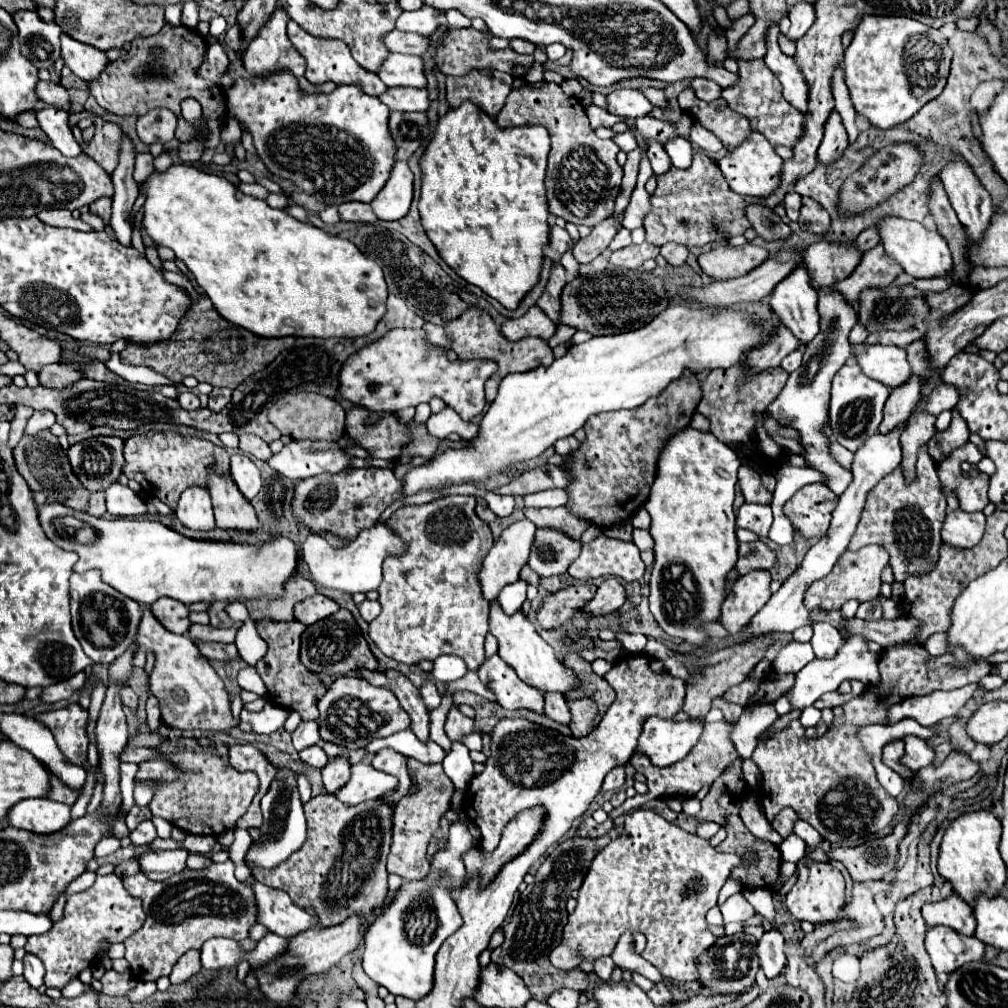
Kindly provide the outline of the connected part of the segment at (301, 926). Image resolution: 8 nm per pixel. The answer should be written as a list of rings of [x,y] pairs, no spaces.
[[[255,883],[251,887],[257,899],[259,923],[263,923],[271,933],[293,939],[297,933],[303,933],[317,925],[317,917],[297,907],[285,891],[271,889],[263,883]]]

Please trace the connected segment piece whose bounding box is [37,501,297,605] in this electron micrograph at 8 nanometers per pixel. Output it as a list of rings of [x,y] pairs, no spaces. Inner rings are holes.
[[[49,501],[39,505],[37,511],[45,535],[57,547],[73,549],[79,555],[79,561],[73,567],[75,573],[97,569],[107,585],[141,605],[151,605],[161,597],[171,597],[185,605],[195,601],[237,601],[239,597],[253,599],[261,595],[279,597],[287,579],[297,575],[295,543],[291,543],[287,537],[275,537],[257,551],[257,545],[247,543],[237,545],[221,541],[195,541],[179,535],[159,521],[149,519],[97,519],[85,511],[73,511],[67,509],[67,505]],[[67,515],[91,525],[91,529],[97,533],[97,539],[83,545],[59,537],[59,531],[55,529],[57,519]]]

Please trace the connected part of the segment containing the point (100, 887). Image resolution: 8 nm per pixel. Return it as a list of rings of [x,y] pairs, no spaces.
[[[117,875],[97,877],[95,885],[87,891],[67,897],[65,915],[43,935],[31,935],[27,939],[25,951],[39,957],[47,969],[45,987],[63,989],[71,979],[75,979],[83,969],[91,967],[101,951],[101,943],[119,943],[141,929],[145,913],[141,901],[129,895]]]

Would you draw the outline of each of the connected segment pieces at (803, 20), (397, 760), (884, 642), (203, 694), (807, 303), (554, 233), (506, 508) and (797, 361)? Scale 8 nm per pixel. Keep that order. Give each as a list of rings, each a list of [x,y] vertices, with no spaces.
[[[799,1],[791,7],[789,11],[789,19],[791,19],[791,29],[789,29],[789,39],[797,41],[801,39],[807,29],[815,23],[815,5],[809,1]]]
[[[381,749],[373,757],[373,767],[379,771],[385,771],[389,775],[399,777],[399,789],[385,795],[389,801],[397,803],[403,795],[407,795],[407,791],[411,787],[411,777],[407,773],[407,757],[405,755],[397,753],[395,749]]]
[[[853,619],[847,625],[851,635],[865,635],[869,641],[875,641],[881,647],[893,647],[901,645],[903,641],[911,641],[915,637],[915,629],[919,629],[919,621],[911,619],[881,619],[881,621],[863,621]]]
[[[149,609],[143,611],[143,619],[139,623],[139,631],[135,635],[135,643],[143,651],[153,651],[157,655],[155,673],[149,677],[149,689],[159,699],[161,719],[167,727],[175,727],[181,731],[231,731],[239,725],[239,721],[231,713],[229,693],[209,665],[209,661],[199,653],[193,641],[185,635],[167,633],[163,625],[153,617]]]
[[[799,265],[799,269],[795,269],[775,287],[769,303],[779,315],[781,323],[803,347],[819,333],[817,291],[809,285],[809,273],[805,265]]]
[[[553,225],[553,227],[551,227],[551,243],[549,243],[549,245],[551,245],[553,249],[557,249],[557,251],[563,255],[563,253],[569,251],[575,243],[573,243],[573,239],[569,237],[569,233],[567,233],[565,229]]]
[[[487,493],[485,501],[489,505],[489,509],[497,515],[497,517],[507,517],[513,513],[515,507],[515,499],[509,495],[495,495],[495,493]]]
[[[795,349],[793,353],[789,353],[789,355],[781,361],[781,367],[783,367],[787,373],[795,371],[795,369],[801,367],[801,357],[803,357],[803,351],[801,351],[801,349]]]

